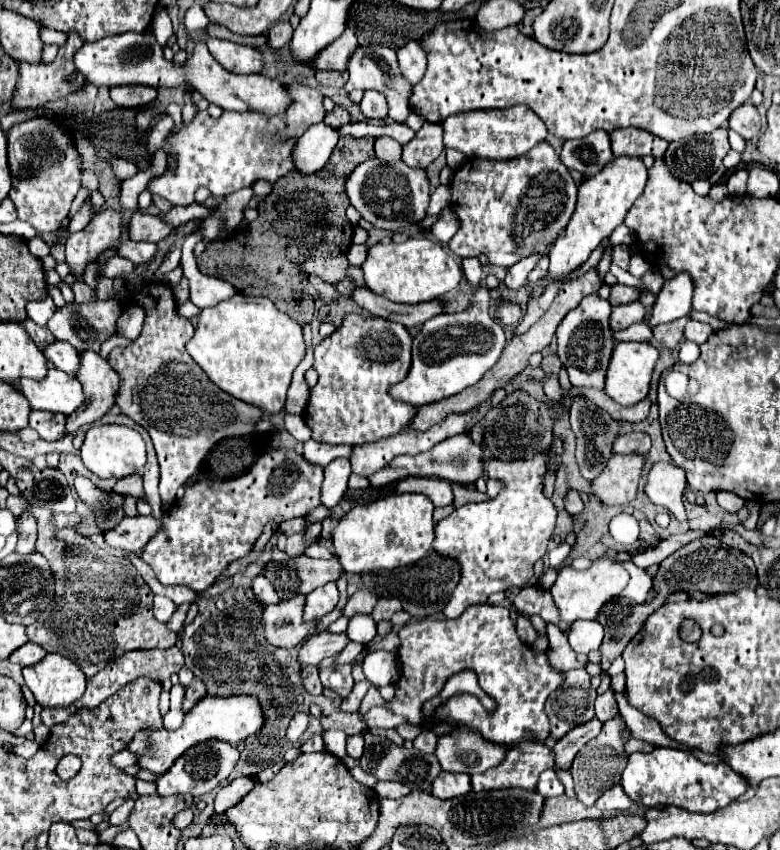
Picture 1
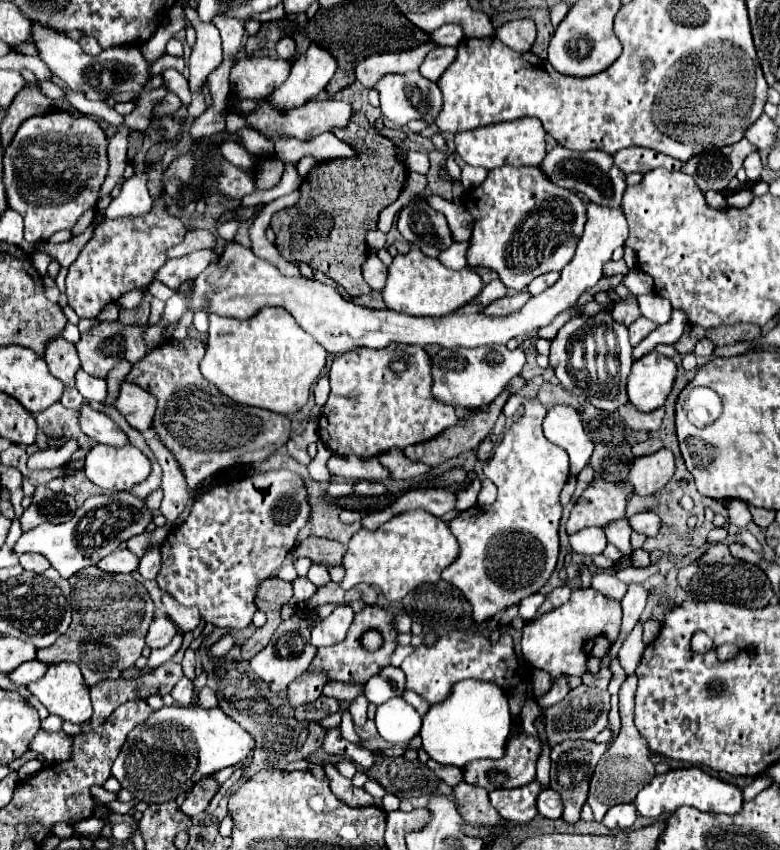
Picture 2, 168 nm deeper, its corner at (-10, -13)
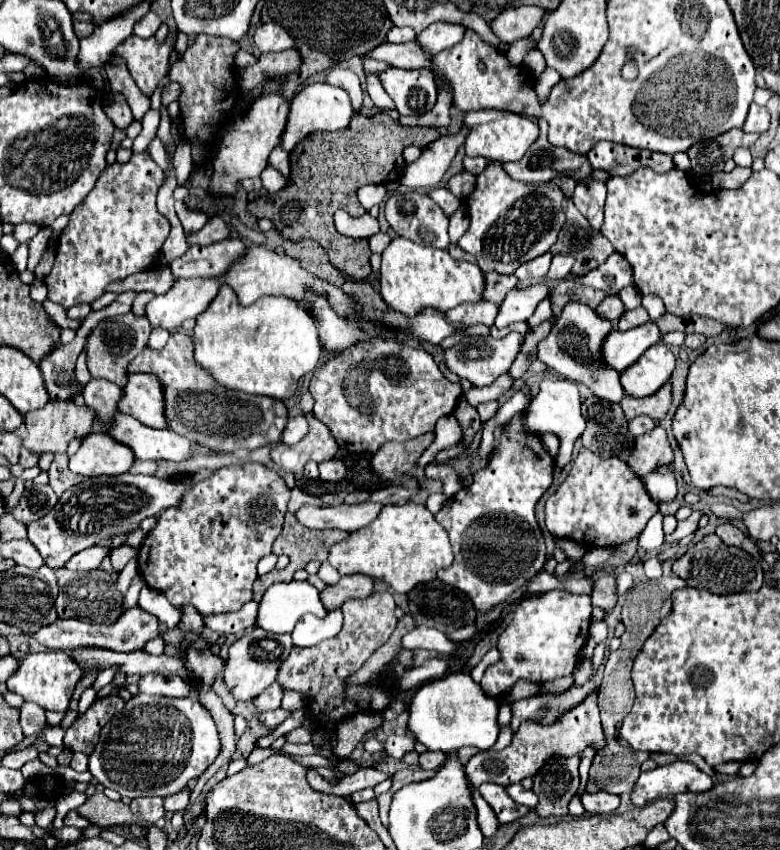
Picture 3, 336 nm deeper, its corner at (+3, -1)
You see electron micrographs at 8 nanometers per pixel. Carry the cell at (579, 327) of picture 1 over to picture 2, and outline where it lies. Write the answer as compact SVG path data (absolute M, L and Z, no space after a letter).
M608 312L600 314L602 322L594 322L590 316L578 316L566 322L550 348L550 366L560 384L574 396L594 404L596 408L614 412L628 402L626 380L632 366L632 346L628 340L628 328L612 322Z

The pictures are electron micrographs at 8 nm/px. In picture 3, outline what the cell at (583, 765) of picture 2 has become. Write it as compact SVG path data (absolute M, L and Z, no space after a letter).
M551 756L533 776L533 792L539 796L535 810L539 816L567 814L567 804L579 790L579 764L579 756Z

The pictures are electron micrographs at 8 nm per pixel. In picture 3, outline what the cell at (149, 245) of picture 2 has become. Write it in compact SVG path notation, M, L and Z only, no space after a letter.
M147 152L133 154L131 160L125 164L107 166L107 170L99 176L95 188L89 192L89 196L83 200L83 204L73 210L71 222L61 232L53 270L45 278L45 284L49 290L47 298L51 302L57 302L65 308L71 308L75 304L91 304L93 300L97 300L103 294L103 290L109 282L125 278L135 272L149 270L153 266L163 242L169 236L169 230L171 230L169 220L157 210L157 204L155 204L161 182L163 182L163 170L151 160L151 156Z

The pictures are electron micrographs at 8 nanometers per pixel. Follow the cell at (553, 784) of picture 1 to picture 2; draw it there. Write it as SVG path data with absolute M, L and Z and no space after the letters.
M542 790L536 798L538 814L544 818L560 818L562 816L562 800L558 798L558 792L554 790Z

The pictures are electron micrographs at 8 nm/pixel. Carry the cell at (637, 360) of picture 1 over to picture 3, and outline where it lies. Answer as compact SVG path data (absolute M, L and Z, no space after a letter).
M655 344L645 350L633 368L625 368L621 372L623 390L633 398L645 398L655 394L671 376L675 368L675 354L665 344Z

